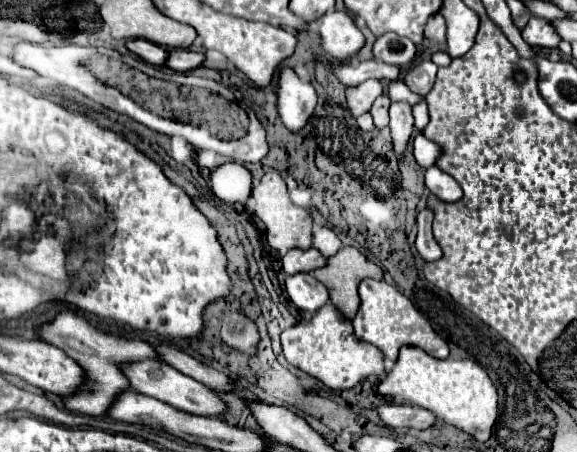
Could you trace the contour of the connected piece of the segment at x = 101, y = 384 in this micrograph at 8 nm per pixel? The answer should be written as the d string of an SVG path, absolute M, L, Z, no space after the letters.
M72 312L58 314L52 324L42 326L40 334L48 344L62 348L70 358L74 358L86 370L86 374L90 376L88 380L90 380L92 388L86 394L80 392L80 394L64 400L68 410L82 412L82 414L88 414L88 416L104 416L106 410L112 406L112 402L116 402L116 398L122 392L130 390L130 384L126 382L126 378L122 378L122 372L118 370L118 362L126 362L126 358L134 358L134 362L138 362L138 358L158 358L158 360L162 360L150 344L104 334L104 332L96 330L94 326L90 326L82 316L72 314Z

